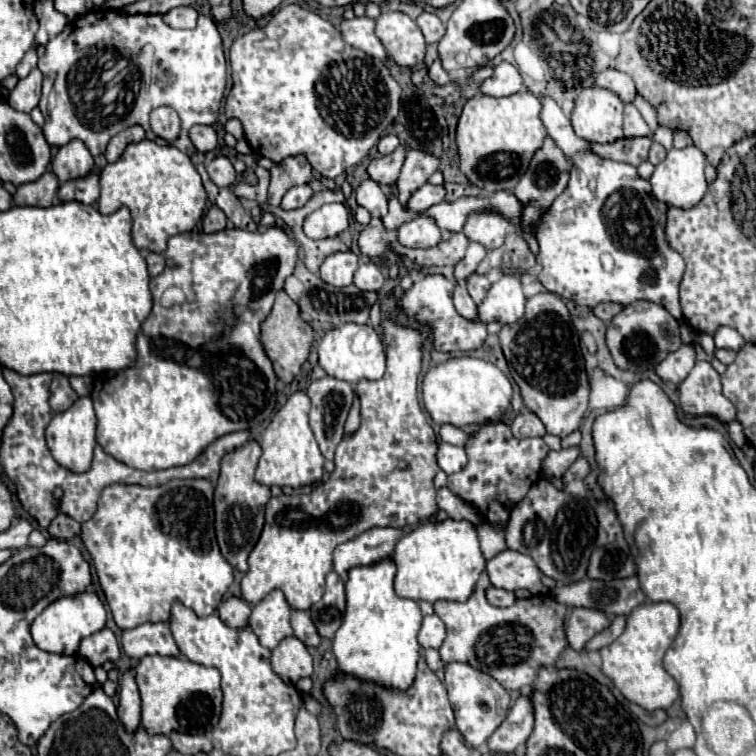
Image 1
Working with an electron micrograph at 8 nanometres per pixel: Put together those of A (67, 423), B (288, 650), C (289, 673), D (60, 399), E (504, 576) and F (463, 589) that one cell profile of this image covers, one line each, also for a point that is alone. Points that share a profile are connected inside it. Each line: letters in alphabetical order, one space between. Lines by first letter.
A
B C
D
E
F

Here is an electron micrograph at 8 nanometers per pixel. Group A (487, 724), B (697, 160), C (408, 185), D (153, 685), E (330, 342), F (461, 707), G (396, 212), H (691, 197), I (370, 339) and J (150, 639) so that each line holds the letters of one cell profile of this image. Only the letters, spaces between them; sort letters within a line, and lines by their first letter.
A F
B H
C
D
E I
G
J

